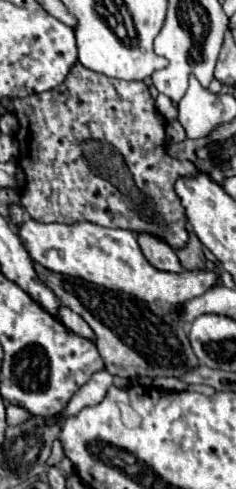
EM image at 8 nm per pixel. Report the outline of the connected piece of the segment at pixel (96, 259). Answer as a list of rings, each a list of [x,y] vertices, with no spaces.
[[[28,219],[20,225],[18,237],[26,247],[26,251],[30,253],[32,261],[40,263],[42,267],[54,273],[86,279],[106,289],[130,293],[142,301],[160,301],[166,305],[184,303],[202,295],[218,279],[208,269],[182,271],[180,275],[152,269],[152,265],[148,265],[148,261],[144,261],[144,255],[140,253],[136,235],[124,229],[104,229],[100,225],[88,225],[88,223],[76,223],[76,225],[38,223]]]

